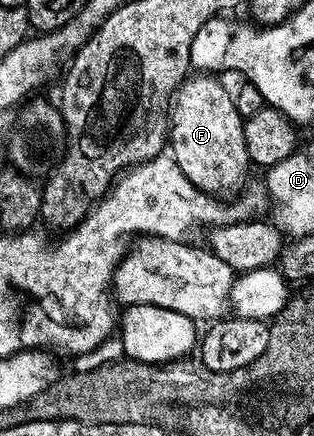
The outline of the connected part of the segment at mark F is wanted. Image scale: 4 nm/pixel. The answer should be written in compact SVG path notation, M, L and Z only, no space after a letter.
M193 74L181 81L171 100L171 131L167 144L170 149L173 147L173 161L196 188L225 198L228 192L236 193L246 183L245 175L251 169L251 161L243 138L245 122L237 109L234 93L229 93L215 77L213 74Z

